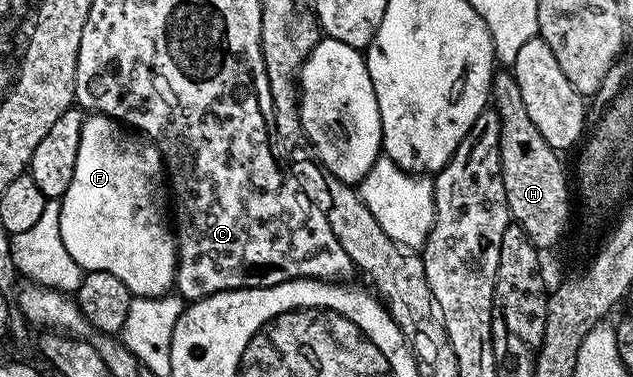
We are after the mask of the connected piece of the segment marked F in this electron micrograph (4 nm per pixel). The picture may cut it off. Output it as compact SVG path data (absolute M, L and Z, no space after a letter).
M91 112L82 123L72 183L68 183L68 191L60 198L60 239L64 239L71 262L82 271L108 271L108 275L116 275L134 297L167 296L176 285L178 247L162 189L164 193L164 166L158 146L135 135L113 117Z

